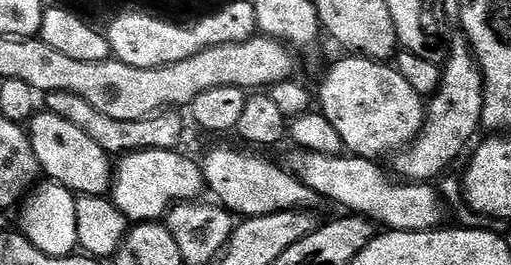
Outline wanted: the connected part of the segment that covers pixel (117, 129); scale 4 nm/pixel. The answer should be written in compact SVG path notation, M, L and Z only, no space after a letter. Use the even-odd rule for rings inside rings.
M53 92L46 95L46 113L53 116L61 116L61 120L69 120L69 124L77 124L89 140L96 144L101 144L105 153L112 156L122 156L125 154L135 154L139 150L179 150L179 141L183 138L183 118L182 113L168 108L158 114L151 115L150 118L133 120L109 120L109 116L104 116L93 108L93 104L88 104L81 100L81 96L73 96L73 92Z

